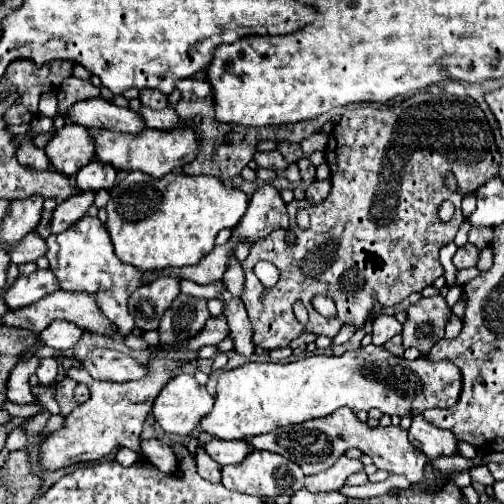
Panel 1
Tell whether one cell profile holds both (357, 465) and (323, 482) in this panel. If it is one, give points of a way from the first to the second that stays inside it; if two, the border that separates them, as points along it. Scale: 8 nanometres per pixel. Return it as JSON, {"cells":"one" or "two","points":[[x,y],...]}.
{"cells":"one","points":[[339,472]]}

